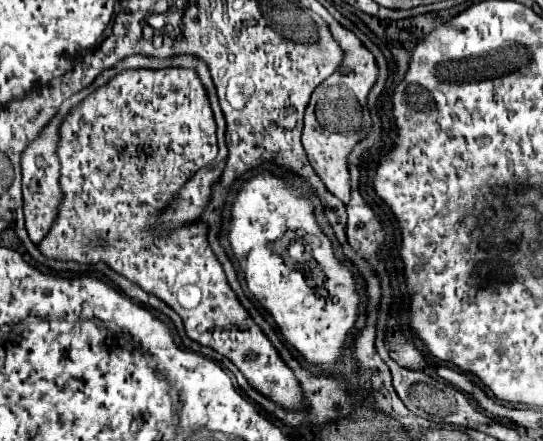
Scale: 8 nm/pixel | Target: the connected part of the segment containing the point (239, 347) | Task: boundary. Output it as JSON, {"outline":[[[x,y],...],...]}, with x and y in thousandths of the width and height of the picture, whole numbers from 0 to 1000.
{"outline":[[[335,154],[221,163],[195,195],[169,209],[151,236],[144,236],[110,290],[107,354],[114,367],[110,413],[118,458],[92,535],[85,535],[70,562],[88,585],[140,590],[158,599],[192,590],[217,621],[247,635],[269,662],[287,667],[313,698],[320,698],[339,726],[343,757],[427,816],[475,889],[505,912],[516,912],[523,925],[556,925],[560,902],[549,862],[541,857],[538,839],[523,830],[519,812],[512,812],[508,789],[464,730],[460,712],[446,698],[435,667],[420,649],[413,612],[383,558],[379,512],[368,503],[350,503],[324,526],[306,531],[306,540],[284,540],[276,531],[284,485],[291,485],[291,476],[298,476],[298,467],[320,449],[328,422],[335,422],[350,395],[387,372],[394,349],[401,349],[394,263],[379,209],[372,204],[372,190],[357,163]]]}

